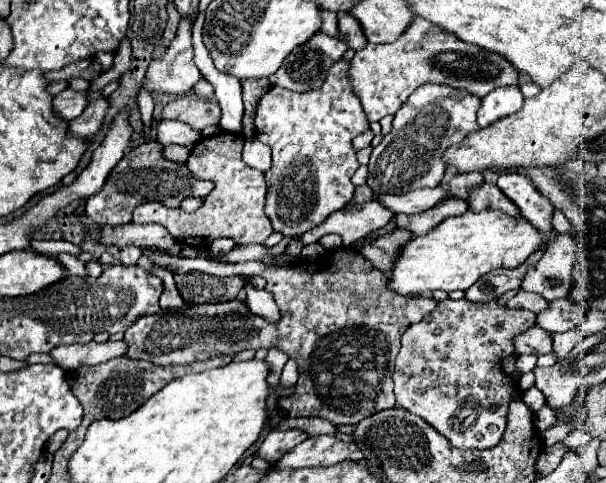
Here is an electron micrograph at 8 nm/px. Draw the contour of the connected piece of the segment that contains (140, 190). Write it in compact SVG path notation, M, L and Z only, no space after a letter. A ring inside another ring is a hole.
M153 140L153 142L141 144L141 146L133 148L129 154L125 154L123 160L109 174L103 190L93 194L87 200L85 214L101 226L121 226L121 224L131 222L131 214L133 214L135 206L139 206L141 202L157 200L157 202L165 204L167 208L179 208L183 198L187 198L187 196L205 198L213 190L213 182L195 178L189 172L187 162L167 160L163 156L163 148L165 148L163 144Z

